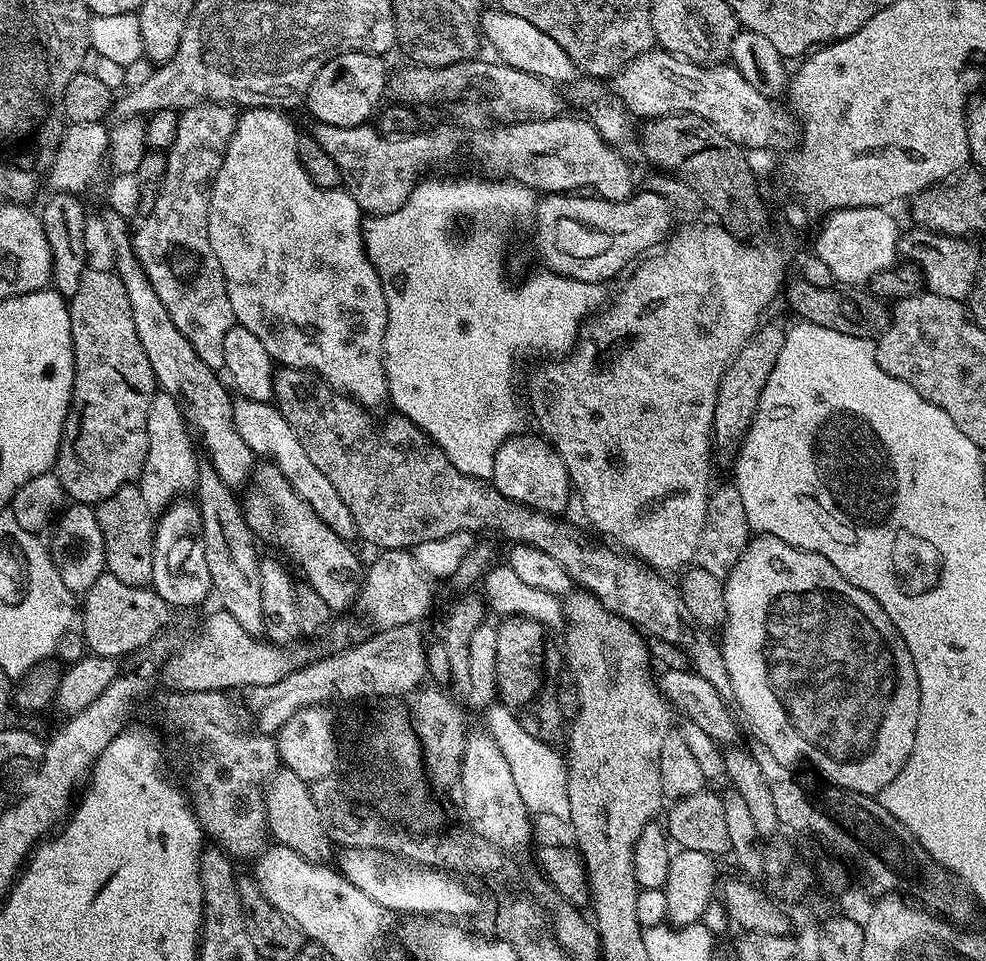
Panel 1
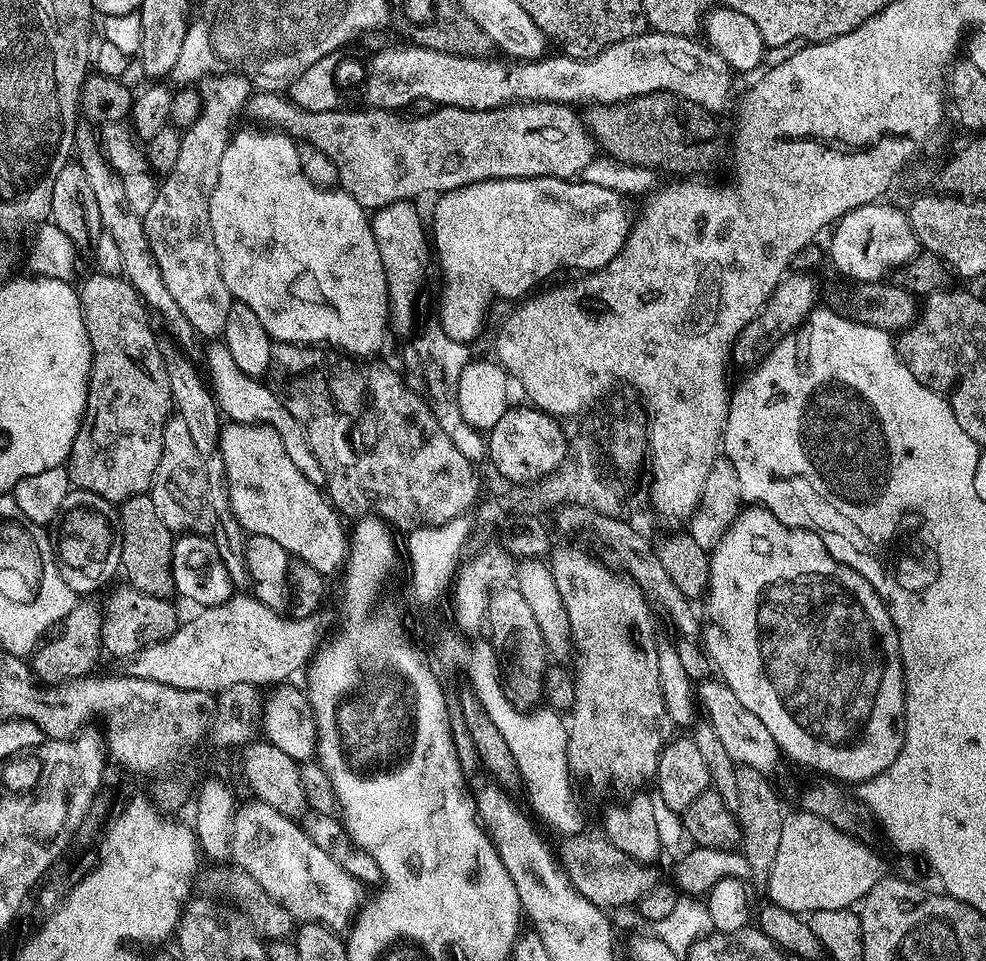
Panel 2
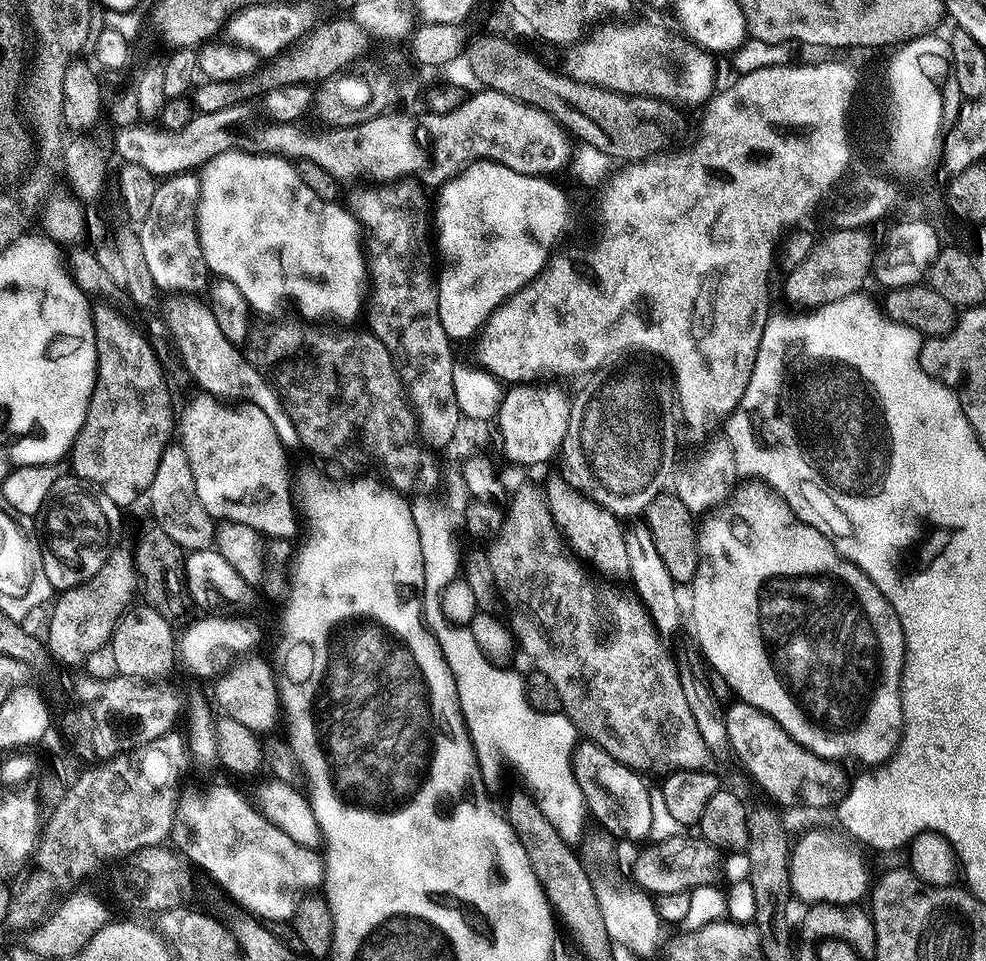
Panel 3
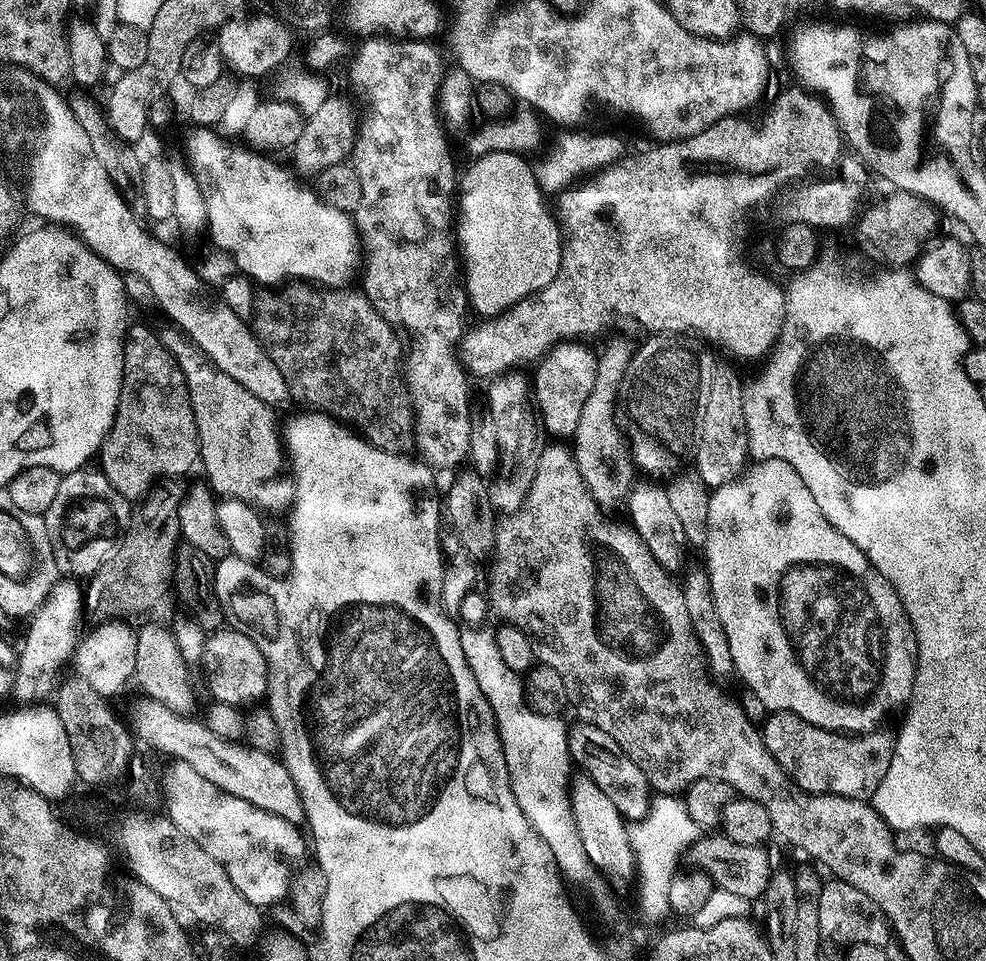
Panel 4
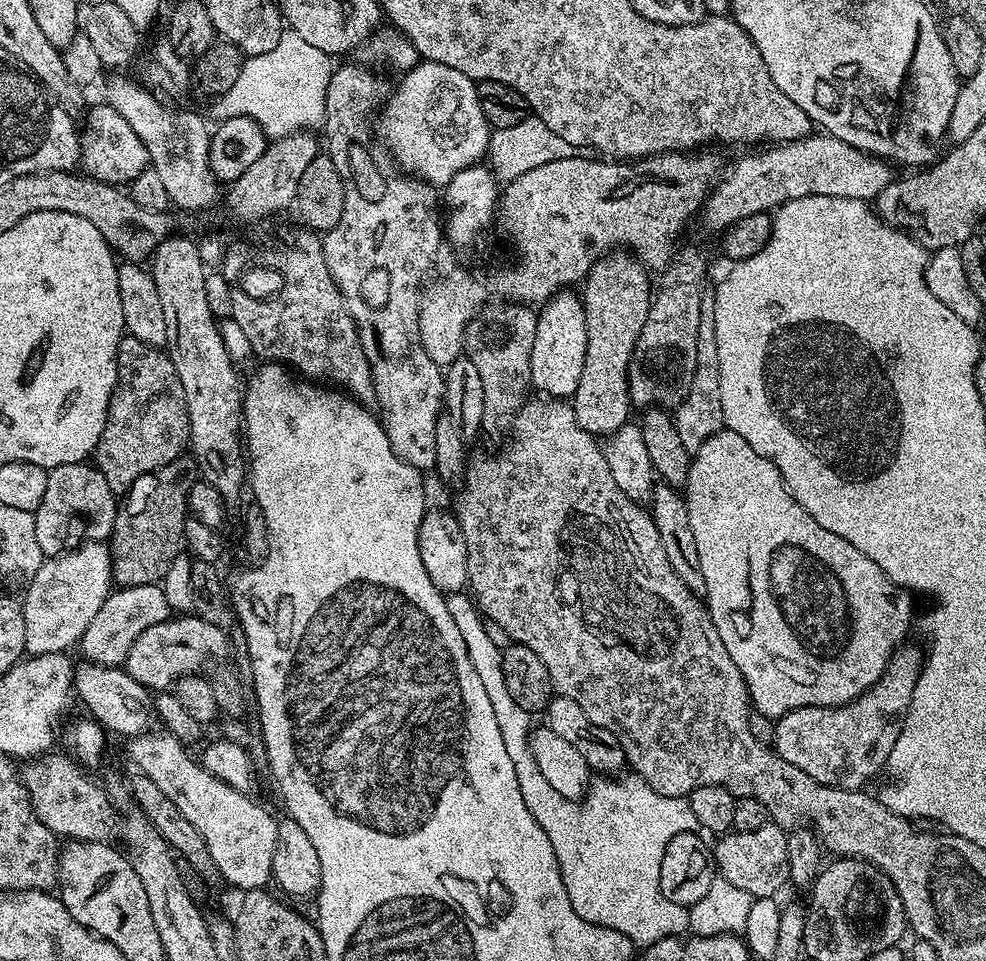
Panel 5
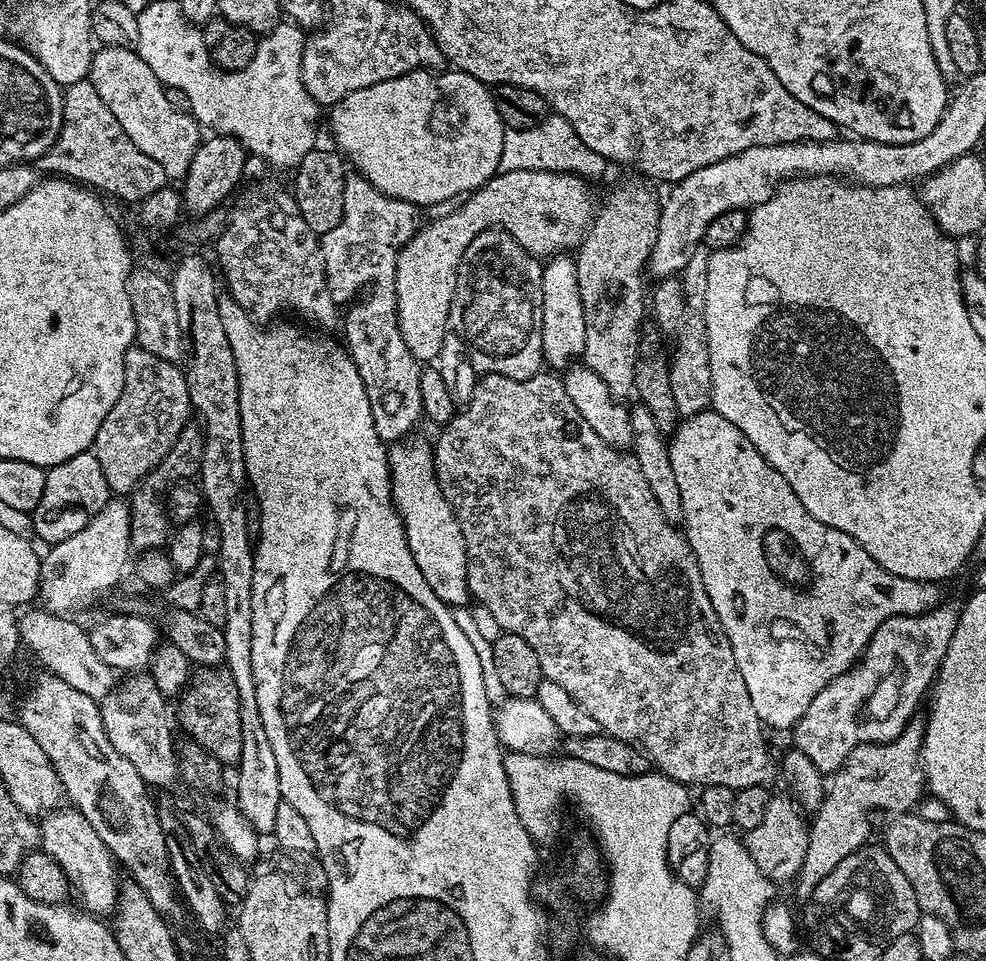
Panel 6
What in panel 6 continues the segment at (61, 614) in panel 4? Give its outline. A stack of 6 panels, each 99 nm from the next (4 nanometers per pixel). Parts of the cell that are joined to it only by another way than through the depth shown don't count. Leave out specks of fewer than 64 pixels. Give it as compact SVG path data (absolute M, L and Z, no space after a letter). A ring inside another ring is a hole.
M109 499L108 504L102 506L102 510L98 510L98 514L94 514L94 518L90 518L90 522L82 526L82 530L78 530L78 534L51 545L47 549L48 553L46 551L43 553L40 561L38 600L47 611L57 614L76 614L72 612L86 607L107 588L119 582L120 575L124 572L124 563L128 560L128 552L130 553L130 522L132 521L129 505L125 501L123 504L120 500L123 499Z

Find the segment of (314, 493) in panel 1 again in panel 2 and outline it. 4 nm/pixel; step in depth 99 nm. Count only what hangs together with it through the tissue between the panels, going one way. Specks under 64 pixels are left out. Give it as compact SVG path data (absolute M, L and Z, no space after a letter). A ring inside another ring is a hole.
M212 342L209 344L212 345L208 348L206 376L210 381L212 394L216 398L217 409L225 417L228 415L229 421L238 424L269 424L282 438L282 442L286 446L286 454L290 454L290 462L294 462L294 466L298 466L298 470L302 470L302 474L306 474L306 478L310 482L314 482L318 486L323 485L325 483L324 471L318 458L314 458L304 437L304 431L300 429L300 423L288 413L286 406L280 404L280 399L272 393L267 383L261 382L257 377L247 376L238 368L237 363L230 358L230 352L224 343Z

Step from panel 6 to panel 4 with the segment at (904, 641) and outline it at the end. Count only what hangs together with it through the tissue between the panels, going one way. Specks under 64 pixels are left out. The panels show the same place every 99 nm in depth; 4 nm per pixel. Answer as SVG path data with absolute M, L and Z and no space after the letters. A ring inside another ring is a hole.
M772 712L769 720L762 724L762 735L766 750L782 766L782 770L793 782L798 785L803 792L813 792L814 794L830 794L845 796L862 800L871 797L872 792L886 778L886 770L890 770L890 758L892 757L892 745L894 743L893 733L861 732L859 734L849 734L846 732L831 732L825 728L814 726L810 722L800 720L798 714L793 712Z

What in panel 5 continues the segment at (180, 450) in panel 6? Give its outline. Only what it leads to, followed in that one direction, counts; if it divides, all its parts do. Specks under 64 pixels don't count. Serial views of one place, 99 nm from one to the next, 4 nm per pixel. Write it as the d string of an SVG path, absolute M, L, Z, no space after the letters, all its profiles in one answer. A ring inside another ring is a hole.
M191 455L179 456L174 462L134 478L130 490L116 509L116 521L110 537L112 578L119 587L142 586L163 581L170 562L181 555L184 523L190 519L188 491L198 479L198 465ZM152 556L152 560L144 560ZM144 568L144 572L140 572ZM152 568L152 572L148 572ZM160 568L160 572L156 572Z

